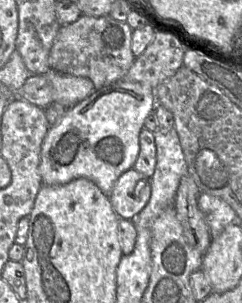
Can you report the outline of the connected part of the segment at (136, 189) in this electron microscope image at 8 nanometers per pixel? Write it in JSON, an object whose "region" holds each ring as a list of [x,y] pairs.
{"region":[[[130,168],[119,176],[109,199],[119,218],[132,220],[146,206],[150,195],[150,178]]]}

